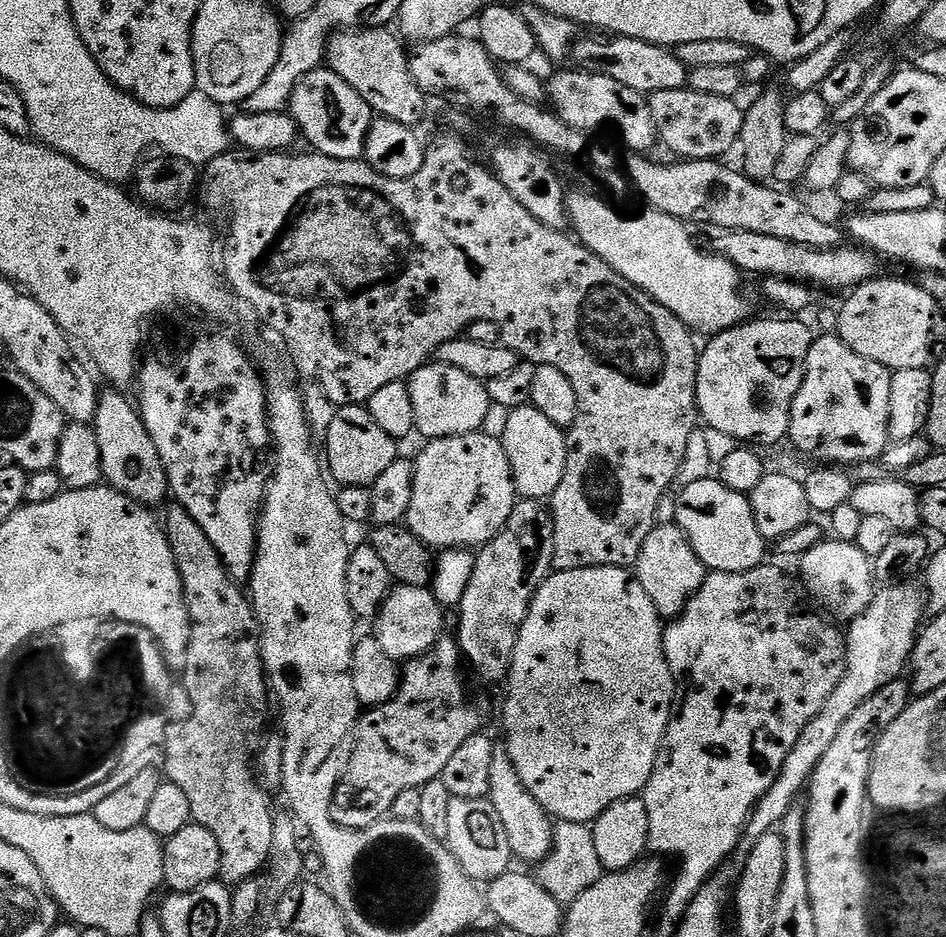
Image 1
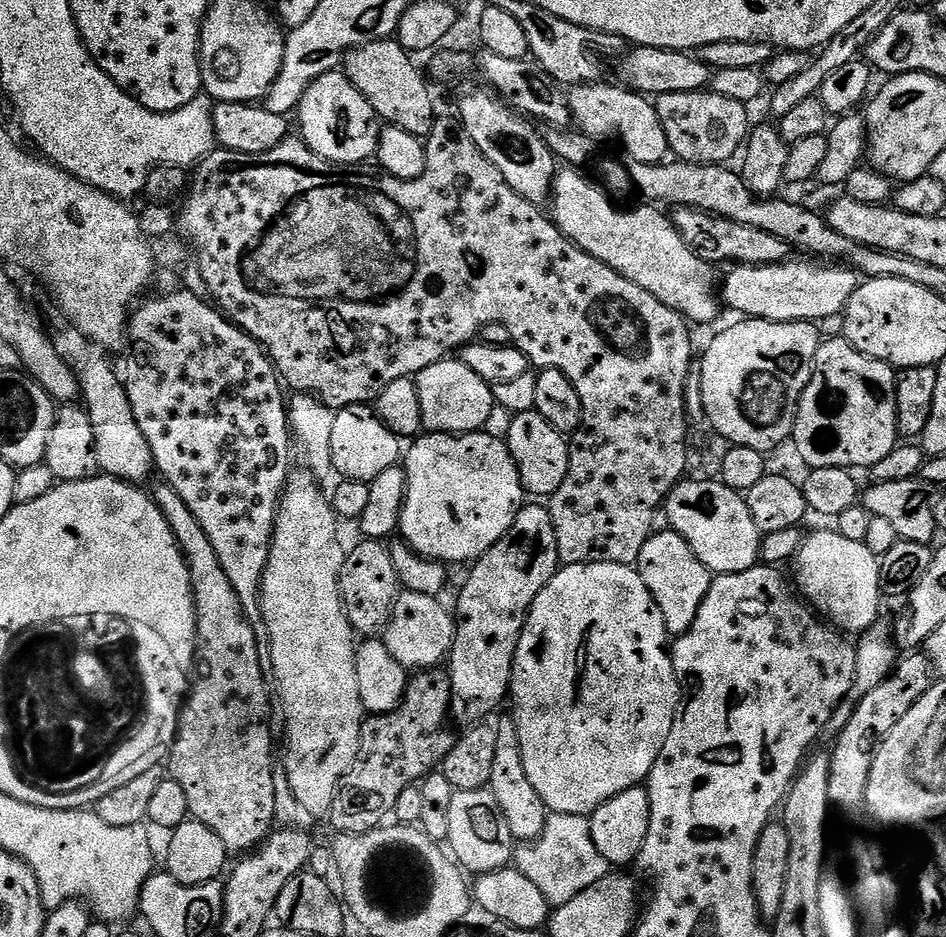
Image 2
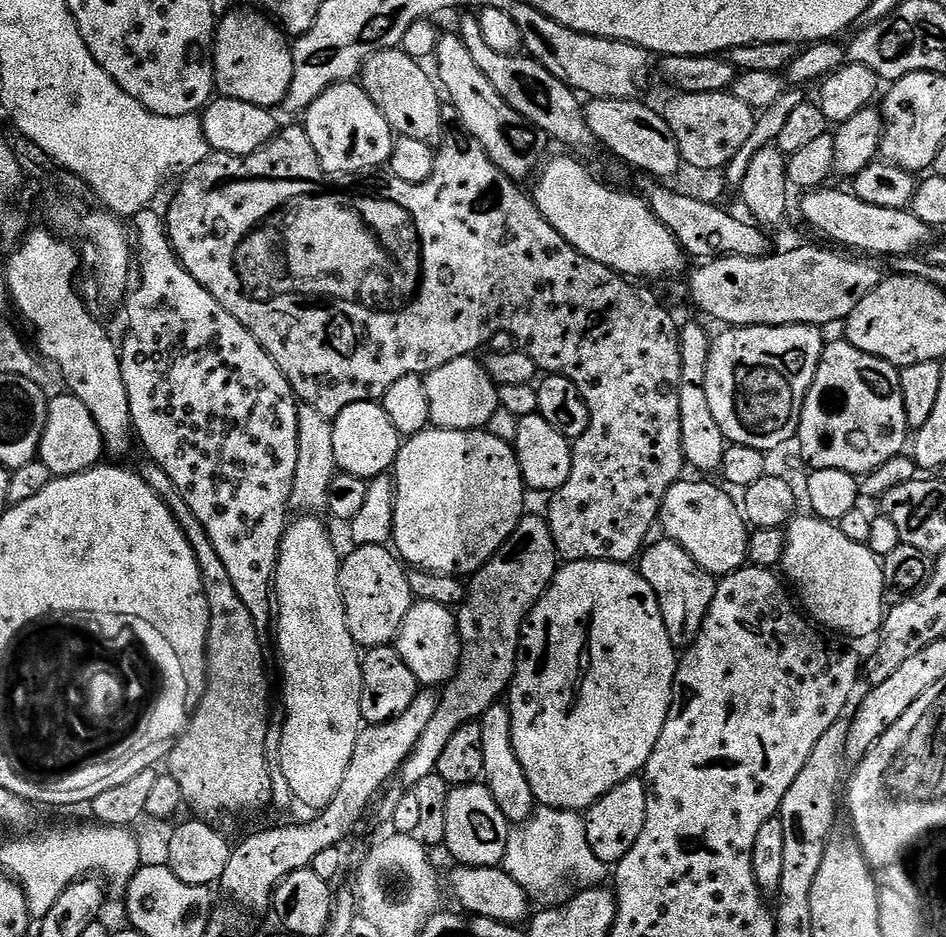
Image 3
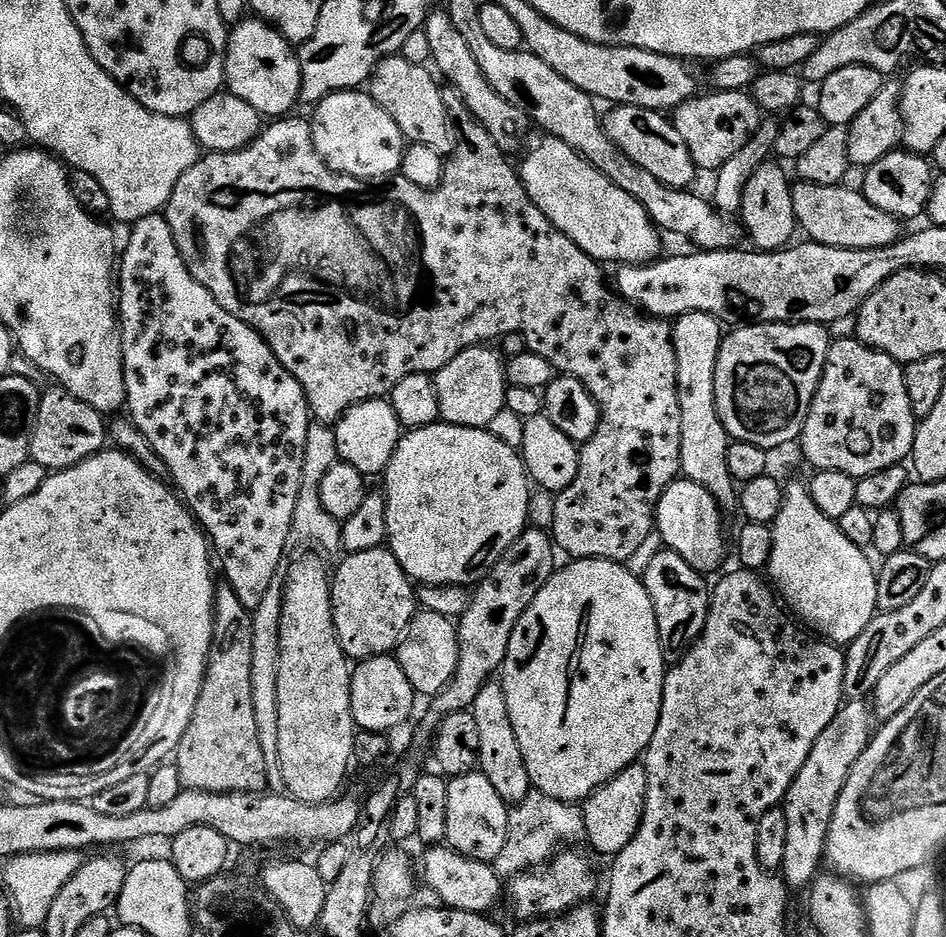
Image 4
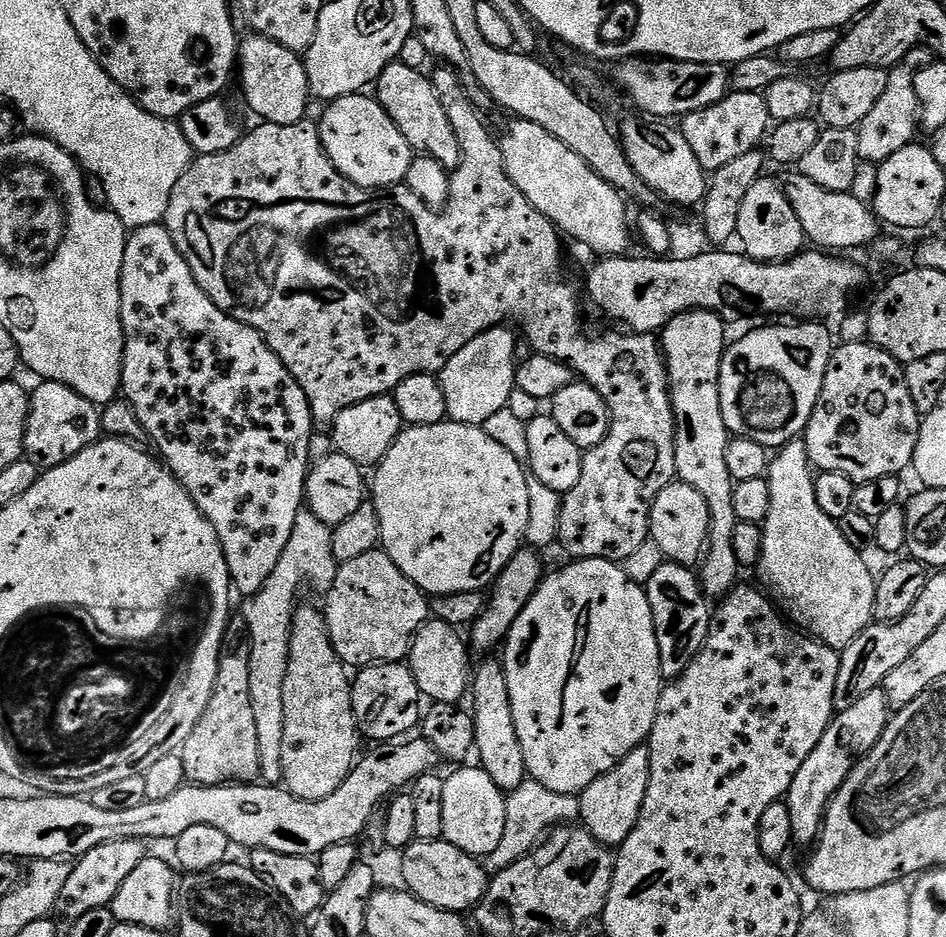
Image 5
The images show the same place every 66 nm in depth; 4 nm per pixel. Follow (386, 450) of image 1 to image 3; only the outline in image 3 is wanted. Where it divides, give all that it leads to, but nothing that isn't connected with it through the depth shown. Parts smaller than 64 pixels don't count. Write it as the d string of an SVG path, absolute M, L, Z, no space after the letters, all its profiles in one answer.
M375 400L354 402L342 410L332 420L334 430L334 458L337 469L345 476L357 476L370 481L376 476L385 475L395 465L402 437L390 422L383 403Z

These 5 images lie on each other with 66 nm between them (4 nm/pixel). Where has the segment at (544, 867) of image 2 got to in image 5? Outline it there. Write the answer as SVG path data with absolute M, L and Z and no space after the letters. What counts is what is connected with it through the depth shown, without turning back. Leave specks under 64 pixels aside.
M531 778L524 780L505 800L506 830L502 830L502 842L498 842L496 849L490 850L490 854L482 860L484 870L489 874L506 870L506 866L514 866L514 862L536 849L553 828L571 825L580 816L579 797L556 794Z

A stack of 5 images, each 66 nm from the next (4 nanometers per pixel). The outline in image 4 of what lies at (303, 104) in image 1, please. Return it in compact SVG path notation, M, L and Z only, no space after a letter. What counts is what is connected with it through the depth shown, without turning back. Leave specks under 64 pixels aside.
M367 91L335 92L327 96L321 104L315 105L311 112L314 146L320 157L330 166L330 170L369 182L384 182L399 173L406 147L404 135L402 130L398 130L398 122L394 122L394 118L390 118L390 114L386 114L386 110L382 110Z

